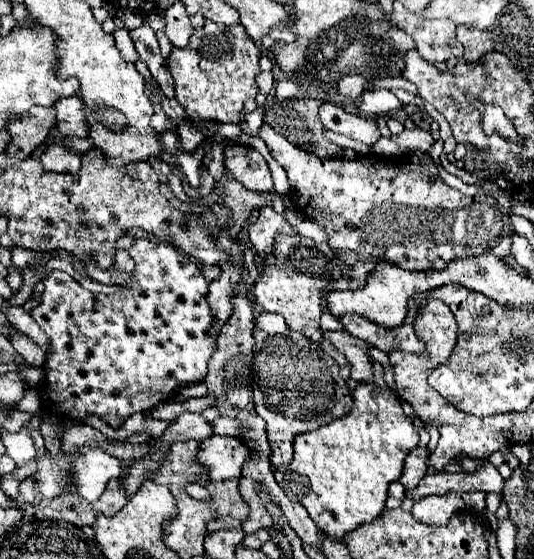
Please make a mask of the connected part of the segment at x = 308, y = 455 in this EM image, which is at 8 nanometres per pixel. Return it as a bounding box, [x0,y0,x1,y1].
[273,363,419,541]

